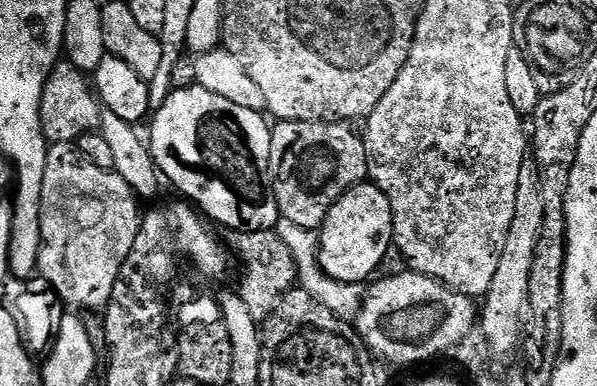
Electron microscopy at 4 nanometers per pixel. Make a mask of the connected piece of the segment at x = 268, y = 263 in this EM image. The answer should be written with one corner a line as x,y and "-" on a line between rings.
233,230
227,237
226,245
229,251
235,257
236,254
240,257
240,298
246,300
246,308
250,308
250,316
254,316
256,323
263,324
274,312
276,305
297,285
294,256
290,248
282,244
275,230

